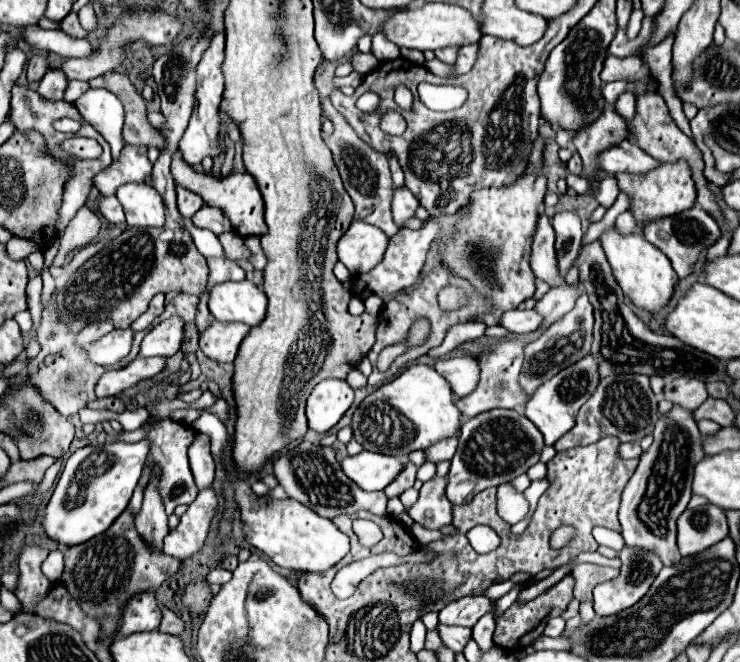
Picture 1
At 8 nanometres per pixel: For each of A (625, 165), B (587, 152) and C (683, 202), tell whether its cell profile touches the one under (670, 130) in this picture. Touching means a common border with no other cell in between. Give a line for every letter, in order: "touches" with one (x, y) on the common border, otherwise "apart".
A: touches (643, 150)
B: touches (626, 130)
C: touches (690, 170)

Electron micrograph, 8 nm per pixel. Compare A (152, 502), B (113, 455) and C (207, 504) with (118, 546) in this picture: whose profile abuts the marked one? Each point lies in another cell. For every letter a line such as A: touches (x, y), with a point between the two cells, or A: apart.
A: touches (141, 537)
B: touches (96, 535)
C: touches (170, 556)

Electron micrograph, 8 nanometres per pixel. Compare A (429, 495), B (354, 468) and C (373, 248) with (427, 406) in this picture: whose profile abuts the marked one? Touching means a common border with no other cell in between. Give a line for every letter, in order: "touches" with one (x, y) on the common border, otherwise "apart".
A: apart
B: touches (384, 453)
C: apart

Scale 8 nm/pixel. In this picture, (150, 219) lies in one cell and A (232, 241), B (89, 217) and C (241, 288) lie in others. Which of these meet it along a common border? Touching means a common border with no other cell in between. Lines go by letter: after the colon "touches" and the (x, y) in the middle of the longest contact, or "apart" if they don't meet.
A: apart
B: apart
C: apart

